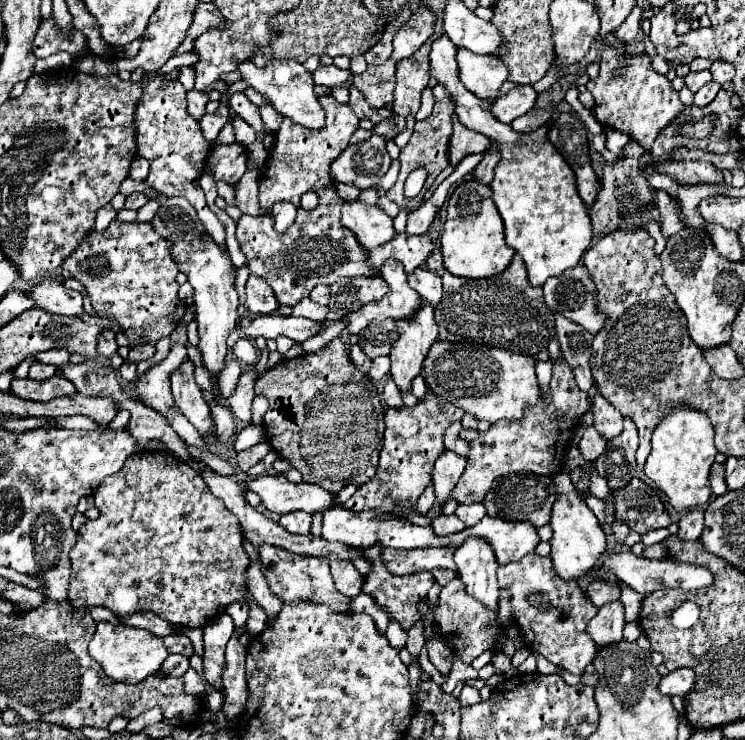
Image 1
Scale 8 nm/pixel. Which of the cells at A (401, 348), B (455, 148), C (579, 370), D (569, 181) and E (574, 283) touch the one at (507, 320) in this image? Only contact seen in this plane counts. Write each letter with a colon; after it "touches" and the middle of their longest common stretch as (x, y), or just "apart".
A: touches (435, 322)
B: apart
C: touches (553, 325)
D: touches (526, 271)
E: touches (545, 301)

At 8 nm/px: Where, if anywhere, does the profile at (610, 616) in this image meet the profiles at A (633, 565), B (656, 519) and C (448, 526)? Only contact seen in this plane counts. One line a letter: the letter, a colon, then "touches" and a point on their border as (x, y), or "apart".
A: apart
B: apart
C: apart

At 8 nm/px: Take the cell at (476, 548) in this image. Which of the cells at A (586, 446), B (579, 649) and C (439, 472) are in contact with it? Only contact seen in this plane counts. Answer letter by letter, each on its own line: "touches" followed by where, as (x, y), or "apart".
A: apart
B: touches (496, 578)
C: apart

